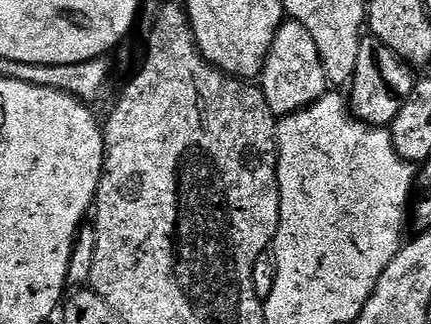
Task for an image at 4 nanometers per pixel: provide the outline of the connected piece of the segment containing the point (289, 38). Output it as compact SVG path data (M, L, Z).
M292 21L282 22L265 59L259 86L267 97L267 105L278 117L293 115L319 101L327 93L325 66L319 57L319 49L315 49L315 40L307 29L303 29L303 25Z

